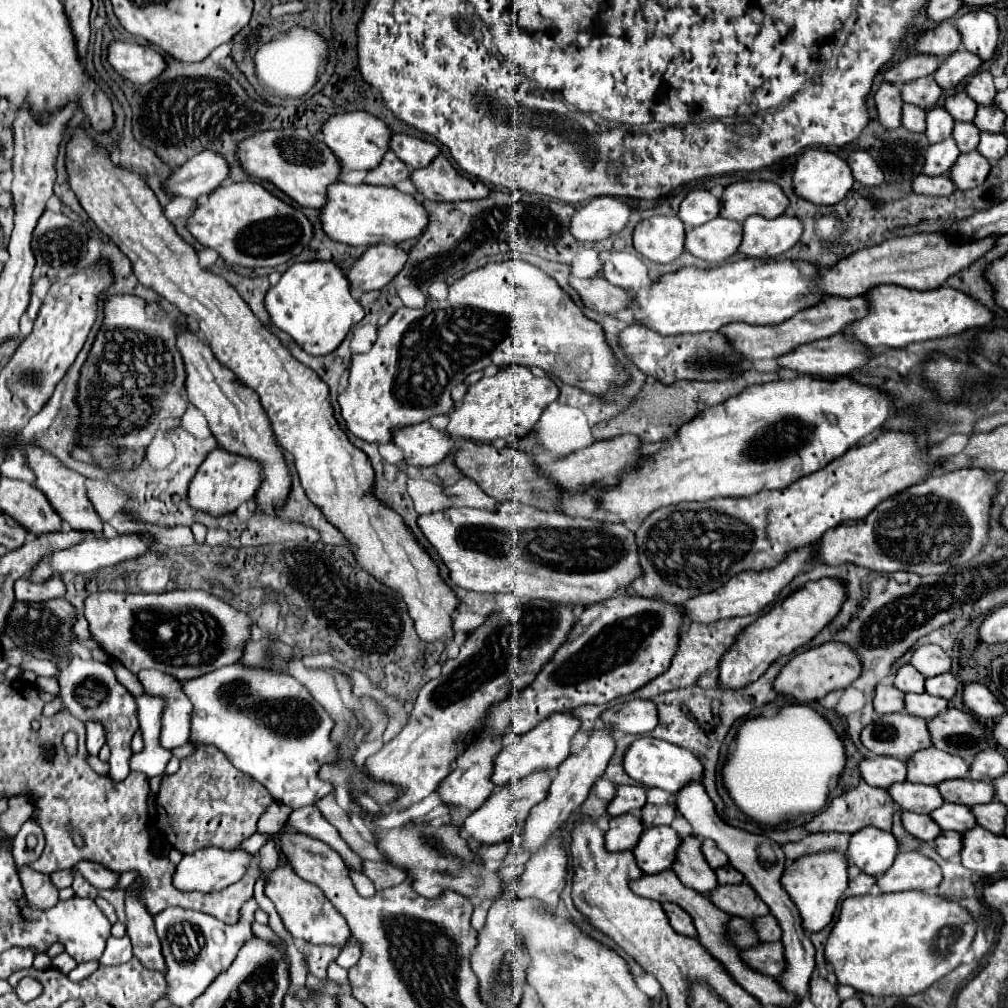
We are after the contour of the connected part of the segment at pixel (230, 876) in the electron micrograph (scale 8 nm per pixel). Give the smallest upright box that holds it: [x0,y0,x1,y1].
[173,847,257,891]

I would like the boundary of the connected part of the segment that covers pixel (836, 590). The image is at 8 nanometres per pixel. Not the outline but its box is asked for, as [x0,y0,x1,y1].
[719,579,845,689]

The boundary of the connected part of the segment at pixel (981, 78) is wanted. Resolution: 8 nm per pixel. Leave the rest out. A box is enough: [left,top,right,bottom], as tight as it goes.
[967,71,997,105]

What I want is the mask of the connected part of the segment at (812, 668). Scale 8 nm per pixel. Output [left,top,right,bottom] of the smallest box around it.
[775,641,861,703]

